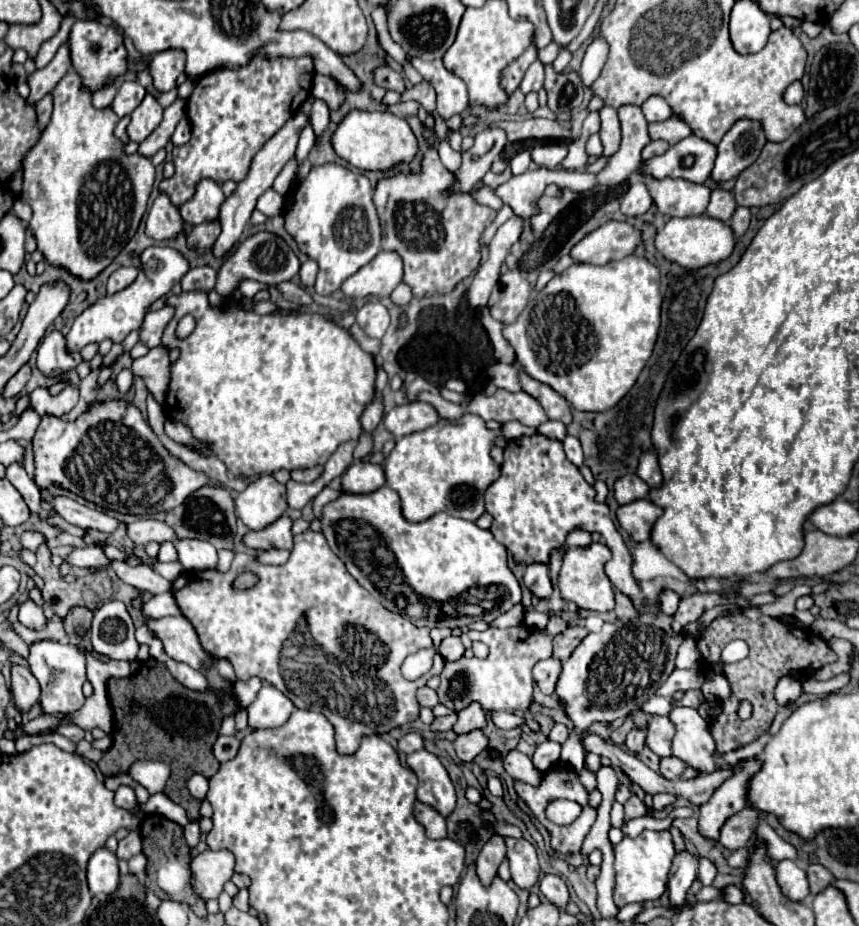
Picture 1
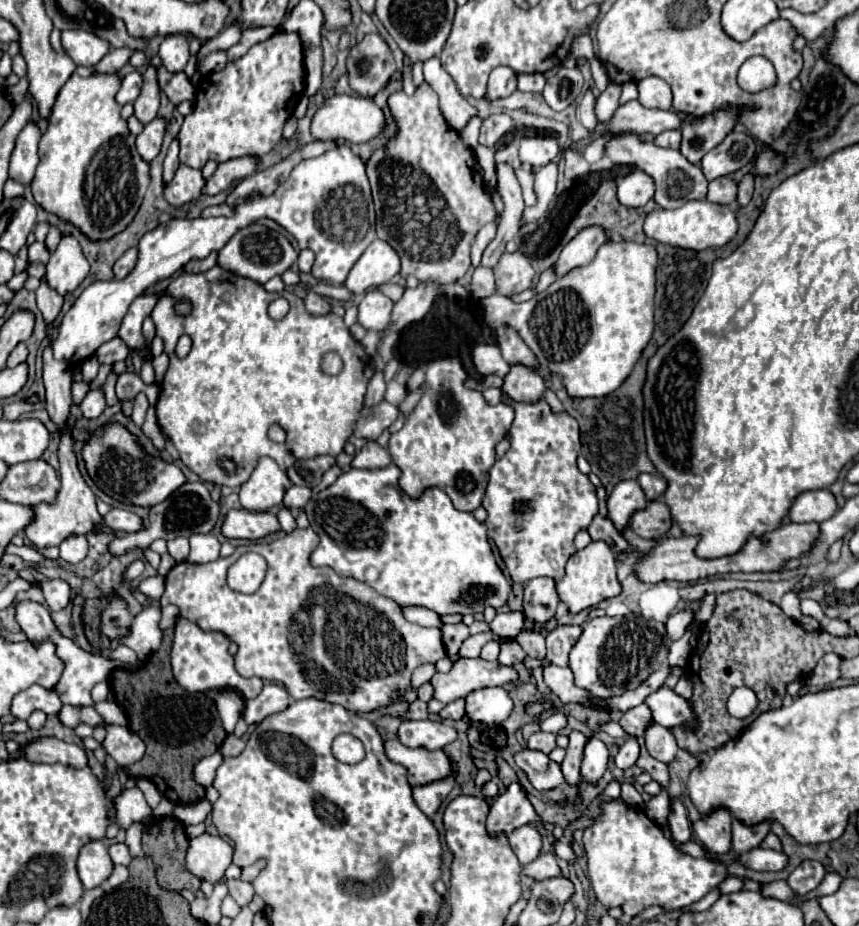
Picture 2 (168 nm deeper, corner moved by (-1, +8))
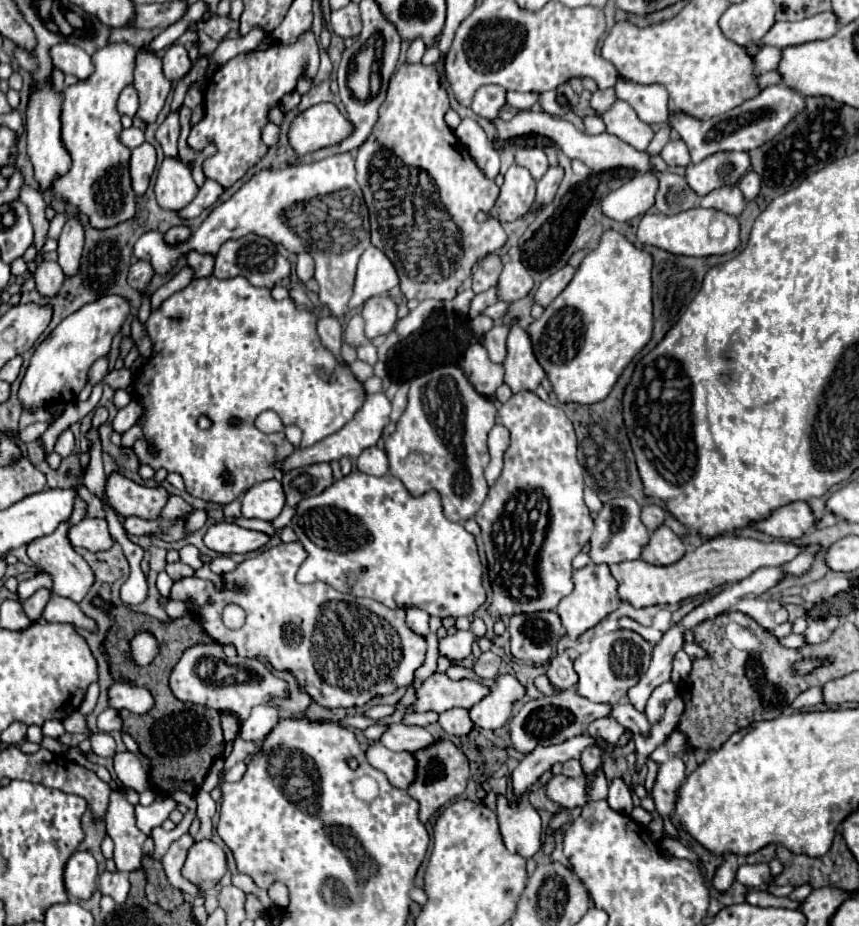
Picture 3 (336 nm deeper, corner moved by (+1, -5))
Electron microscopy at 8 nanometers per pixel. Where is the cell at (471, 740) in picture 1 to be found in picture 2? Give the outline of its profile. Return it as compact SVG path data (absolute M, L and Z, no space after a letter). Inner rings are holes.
M407 720L399 726L399 740L409 748L427 748L437 750L459 738L453 726L447 726L439 720Z

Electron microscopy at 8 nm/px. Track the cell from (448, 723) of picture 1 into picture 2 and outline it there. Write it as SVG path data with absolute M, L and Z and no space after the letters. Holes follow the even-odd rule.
M455 700L455 702L447 704L447 706L439 712L439 716L441 716L443 720L461 720L463 714L465 714L465 700Z

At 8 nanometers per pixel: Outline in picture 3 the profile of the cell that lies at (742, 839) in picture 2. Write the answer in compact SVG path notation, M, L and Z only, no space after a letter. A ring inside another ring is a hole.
M767 845L767 847L763 847L761 851L749 855L749 857L747 857L747 863L769 863L769 861L775 857L775 849L777 849L775 845Z

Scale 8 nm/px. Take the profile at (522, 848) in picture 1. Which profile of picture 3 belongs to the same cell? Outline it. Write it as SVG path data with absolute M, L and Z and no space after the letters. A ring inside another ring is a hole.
M497 795L497 819L505 847L511 853L519 853L531 859L541 847L541 817L537 809L529 803L527 795L517 801Z

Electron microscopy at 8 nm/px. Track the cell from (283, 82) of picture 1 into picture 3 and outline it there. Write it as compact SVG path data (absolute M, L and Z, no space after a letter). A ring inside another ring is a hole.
M307 31L295 43L271 43L265 51L239 53L221 65L203 93L205 117L191 127L189 135L189 145L195 151L203 151L209 143L217 147L217 153L203 163L205 177L217 181L225 189L239 181L267 153L267 145L261 141L261 129L267 125L267 109L277 105L283 95L295 91L301 75L313 79L319 64L315 35Z

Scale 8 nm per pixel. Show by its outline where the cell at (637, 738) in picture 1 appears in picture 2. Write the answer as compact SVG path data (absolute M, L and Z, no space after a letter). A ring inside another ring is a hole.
M629 738L621 748L619 748L619 754L615 756L615 764L617 768L631 768L639 758L639 742L637 738Z

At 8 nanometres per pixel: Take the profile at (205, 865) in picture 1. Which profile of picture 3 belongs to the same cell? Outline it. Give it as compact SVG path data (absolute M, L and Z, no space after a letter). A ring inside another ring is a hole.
M211 839L193 843L183 865L183 877L201 889L213 889L227 871L225 851Z

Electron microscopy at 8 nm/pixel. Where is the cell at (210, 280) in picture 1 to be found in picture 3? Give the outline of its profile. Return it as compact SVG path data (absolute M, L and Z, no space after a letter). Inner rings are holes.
M191 251L187 255L187 265L193 267L197 279L199 277L209 277L211 269L213 269L213 257L205 255L205 253L199 253L199 251Z

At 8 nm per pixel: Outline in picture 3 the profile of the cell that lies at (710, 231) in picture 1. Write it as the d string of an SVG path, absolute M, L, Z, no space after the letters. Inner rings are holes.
M693 207L681 211L677 215L661 215L661 213L647 213L641 217L637 239L645 245L655 245L669 253L679 253L687 257L707 257L707 255L723 255L731 253L739 247L739 221L733 215L727 215L717 209L703 209ZM713 221L721 221L725 225L725 235L715 239L709 235L709 227Z

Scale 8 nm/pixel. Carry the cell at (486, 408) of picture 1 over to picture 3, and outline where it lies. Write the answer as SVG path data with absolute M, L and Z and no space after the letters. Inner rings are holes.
M517 319L509 325L507 335L507 357L503 361L505 367L505 383L517 393L519 389L535 391L537 385L543 381L545 371L533 355L531 337L527 329L523 329Z

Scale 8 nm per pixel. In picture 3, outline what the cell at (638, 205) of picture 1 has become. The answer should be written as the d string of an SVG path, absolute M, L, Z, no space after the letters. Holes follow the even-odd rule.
M653 171L637 173L631 181L603 199L603 213L613 221L629 221L645 215L655 203L657 187L659 181Z

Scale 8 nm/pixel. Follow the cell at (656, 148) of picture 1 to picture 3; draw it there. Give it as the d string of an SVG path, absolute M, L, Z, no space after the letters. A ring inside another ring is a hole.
M677 139L677 141L669 141L665 145L665 149L661 151L661 157L665 159L667 165L671 167L687 167L691 163L691 155L689 155L689 149L687 145Z

